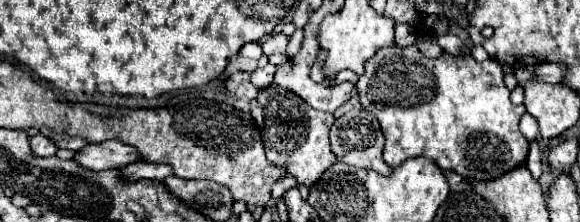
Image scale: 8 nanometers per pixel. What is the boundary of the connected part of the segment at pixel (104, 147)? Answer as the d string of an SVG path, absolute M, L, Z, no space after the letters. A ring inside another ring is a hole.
M104 140L100 144L84 146L74 158L78 164L84 164L84 168L92 168L92 170L118 168L118 170L122 170L128 164L136 162L140 156L134 146L122 144L120 140Z

